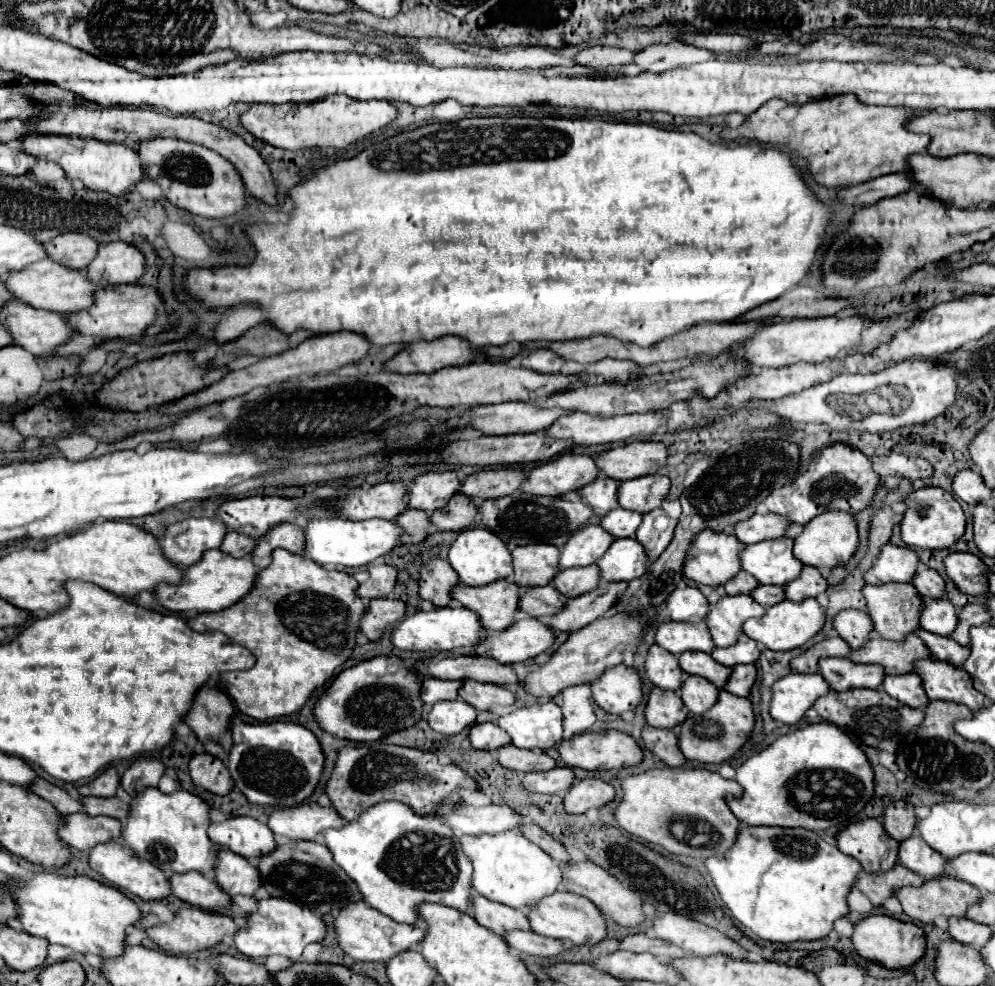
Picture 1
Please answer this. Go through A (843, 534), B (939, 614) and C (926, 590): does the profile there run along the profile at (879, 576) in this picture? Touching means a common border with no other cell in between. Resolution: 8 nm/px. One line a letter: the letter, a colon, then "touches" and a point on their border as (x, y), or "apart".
A: apart
B: apart
C: touches (915, 573)

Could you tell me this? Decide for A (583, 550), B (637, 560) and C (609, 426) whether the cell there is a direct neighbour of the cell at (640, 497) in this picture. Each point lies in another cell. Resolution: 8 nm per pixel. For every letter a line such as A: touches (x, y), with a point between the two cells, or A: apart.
A: apart
B: apart
C: apart

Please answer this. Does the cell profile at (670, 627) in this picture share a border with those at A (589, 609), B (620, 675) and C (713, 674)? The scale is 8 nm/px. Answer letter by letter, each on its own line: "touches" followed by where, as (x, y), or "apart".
A: apart
B: apart
C: touches (694, 650)

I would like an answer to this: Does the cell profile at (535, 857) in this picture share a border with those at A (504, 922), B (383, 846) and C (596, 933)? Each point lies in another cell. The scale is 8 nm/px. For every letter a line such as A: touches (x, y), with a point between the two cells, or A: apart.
A: touches (499, 902)
B: touches (470, 863)
C: touches (542, 898)

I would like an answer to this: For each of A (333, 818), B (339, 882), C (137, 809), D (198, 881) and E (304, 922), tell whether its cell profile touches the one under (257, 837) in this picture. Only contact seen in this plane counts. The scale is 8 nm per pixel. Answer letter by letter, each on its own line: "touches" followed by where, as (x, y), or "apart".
A: touches (271, 831)
B: touches (268, 852)
C: touches (209, 837)
D: apart
E: apart

